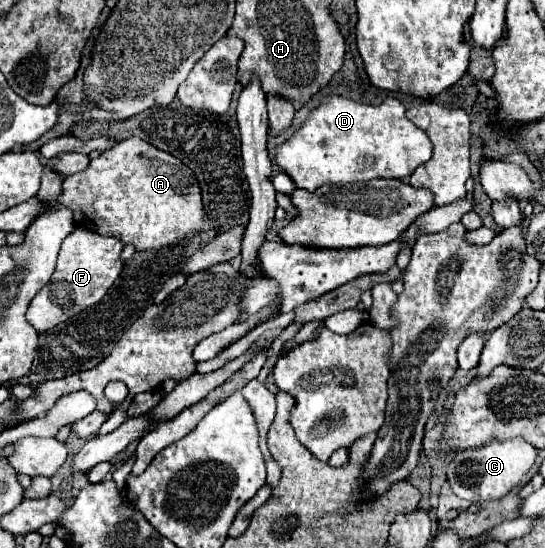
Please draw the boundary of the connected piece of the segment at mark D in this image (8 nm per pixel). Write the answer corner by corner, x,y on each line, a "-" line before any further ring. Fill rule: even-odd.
330,94
320,100
318,108
310,110
286,142
276,146
274,160
292,178
296,188
314,192
322,184
406,178
430,156
430,138
406,118
406,108
396,98
386,98
380,106
372,106

